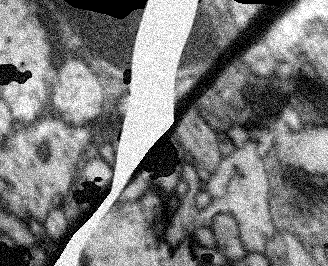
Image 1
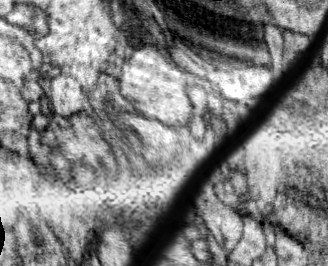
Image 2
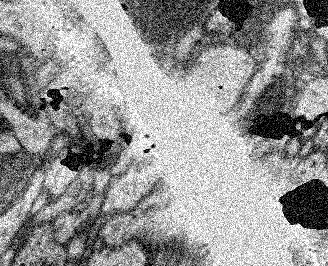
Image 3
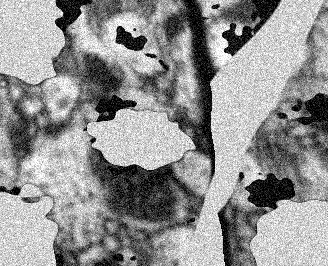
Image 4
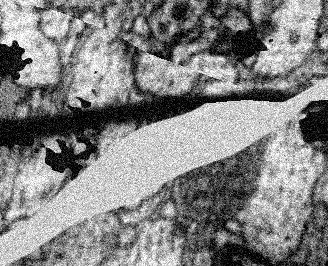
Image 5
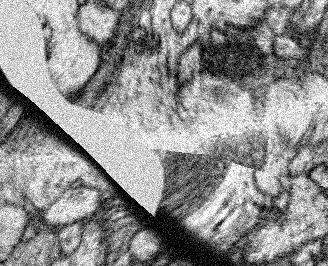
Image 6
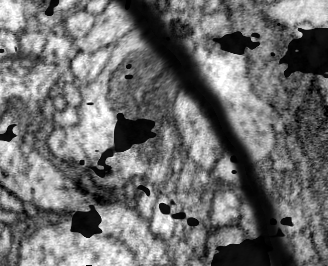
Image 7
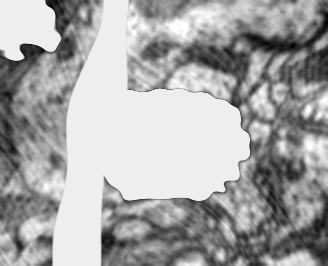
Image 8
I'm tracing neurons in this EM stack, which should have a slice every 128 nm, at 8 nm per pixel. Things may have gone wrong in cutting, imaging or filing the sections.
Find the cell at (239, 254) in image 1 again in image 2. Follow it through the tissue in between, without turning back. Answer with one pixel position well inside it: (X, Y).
(146, 137)

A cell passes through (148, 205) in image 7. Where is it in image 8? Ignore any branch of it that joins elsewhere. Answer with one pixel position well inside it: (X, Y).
(230, 237)

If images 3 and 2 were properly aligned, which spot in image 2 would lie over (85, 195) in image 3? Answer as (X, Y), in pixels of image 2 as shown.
(216, 189)

